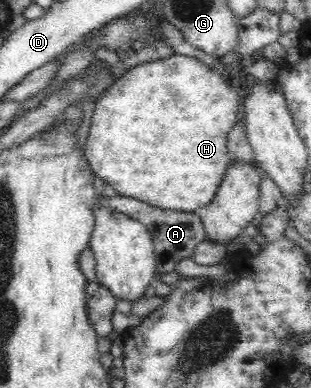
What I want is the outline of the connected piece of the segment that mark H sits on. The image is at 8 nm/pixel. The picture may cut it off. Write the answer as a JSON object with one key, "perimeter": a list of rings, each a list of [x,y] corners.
{"perimeter":[[[173,53],[167,58],[151,60],[129,68],[123,75],[115,79],[113,84],[103,92],[96,100],[95,114],[91,118],[91,130],[85,146],[85,158],[95,173],[95,177],[109,183],[119,195],[129,196],[142,200],[151,206],[165,210],[184,210],[185,212],[197,211],[203,205],[209,204],[219,189],[231,159],[228,157],[228,133],[235,126],[240,118],[242,100],[237,92],[235,80],[231,80],[221,70],[207,66],[202,60],[185,56],[184,54]]]}

